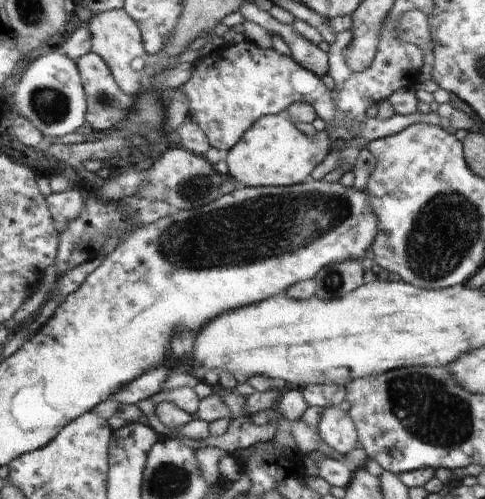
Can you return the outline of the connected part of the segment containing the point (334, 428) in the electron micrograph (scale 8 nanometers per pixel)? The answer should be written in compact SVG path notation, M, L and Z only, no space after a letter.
M324 407L326 411L318 424L318 433L331 449L346 455L359 440L359 433L347 412L339 407Z

